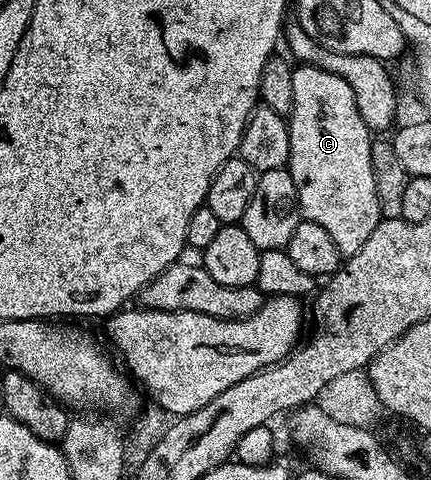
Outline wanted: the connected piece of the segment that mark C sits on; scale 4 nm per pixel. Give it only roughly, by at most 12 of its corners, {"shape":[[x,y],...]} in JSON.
{"shape":[[293,68],[301,218],[353,257],[380,222],[374,137],[344,79]]}

